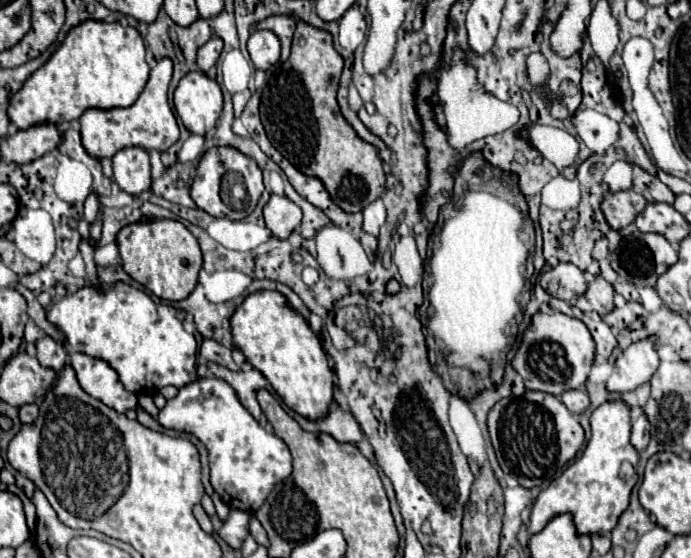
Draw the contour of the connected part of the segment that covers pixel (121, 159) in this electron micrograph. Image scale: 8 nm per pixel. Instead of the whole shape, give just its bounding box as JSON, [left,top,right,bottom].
[112,146,150,194]

